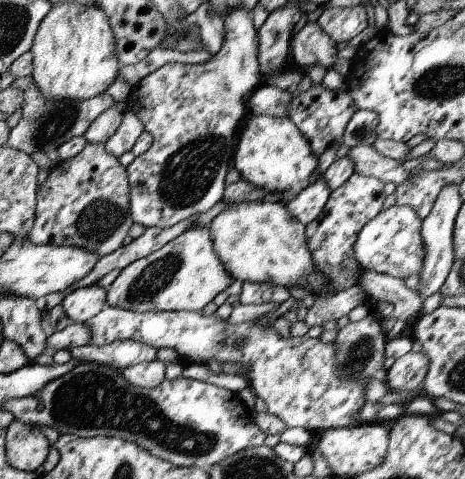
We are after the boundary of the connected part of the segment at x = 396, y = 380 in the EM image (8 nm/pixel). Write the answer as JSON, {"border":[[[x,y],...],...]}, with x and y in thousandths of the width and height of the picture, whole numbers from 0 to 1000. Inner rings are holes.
{"border":[[[880,735],[832,772],[832,808],[845,816],[892,816],[920,783],[923,747],[910,735]]]}

